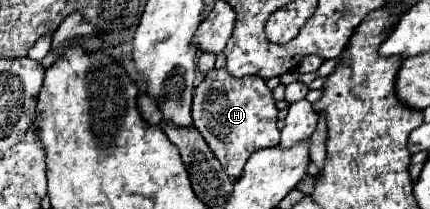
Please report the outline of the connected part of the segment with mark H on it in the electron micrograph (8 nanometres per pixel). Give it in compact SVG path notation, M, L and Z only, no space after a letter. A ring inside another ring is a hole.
M213 69L195 89L193 125L209 143L211 151L231 179L239 179L251 153L279 145L277 109L271 91L261 77L235 79L227 69Z

